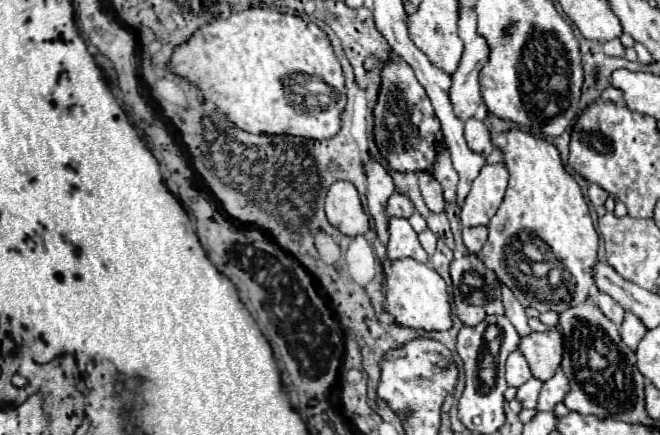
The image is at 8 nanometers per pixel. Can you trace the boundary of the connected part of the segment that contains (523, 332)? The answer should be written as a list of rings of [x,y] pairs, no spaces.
[[[501,285],[503,291],[503,305],[505,305],[505,317],[513,323],[513,327],[517,329],[519,337],[527,337],[527,333],[533,333],[529,327],[529,317],[525,315],[525,307],[515,299],[515,295],[511,293],[509,287]]]

